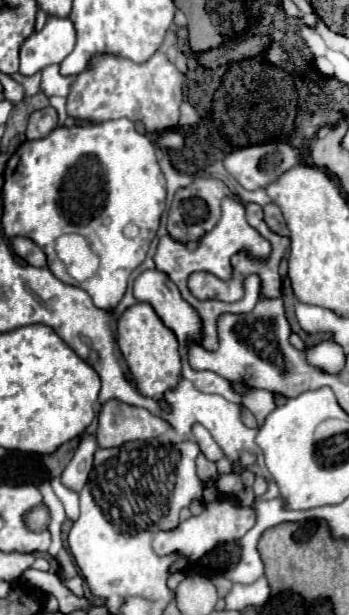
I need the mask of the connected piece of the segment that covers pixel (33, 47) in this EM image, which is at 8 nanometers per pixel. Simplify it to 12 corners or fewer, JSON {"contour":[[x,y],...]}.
{"contour":[[47,17],[21,45],[21,75],[61,63],[75,47],[67,17]]}

